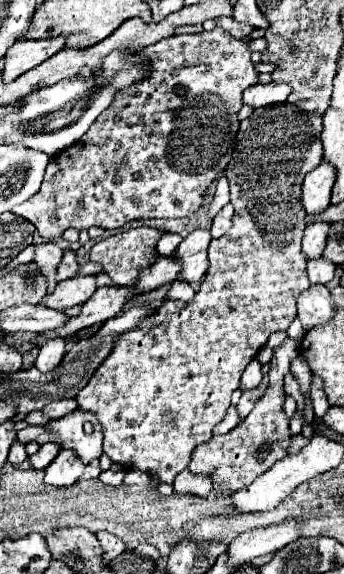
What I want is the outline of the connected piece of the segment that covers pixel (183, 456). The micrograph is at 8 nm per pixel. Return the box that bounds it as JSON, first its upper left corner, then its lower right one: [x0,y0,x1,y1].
[76,103,324,483]

